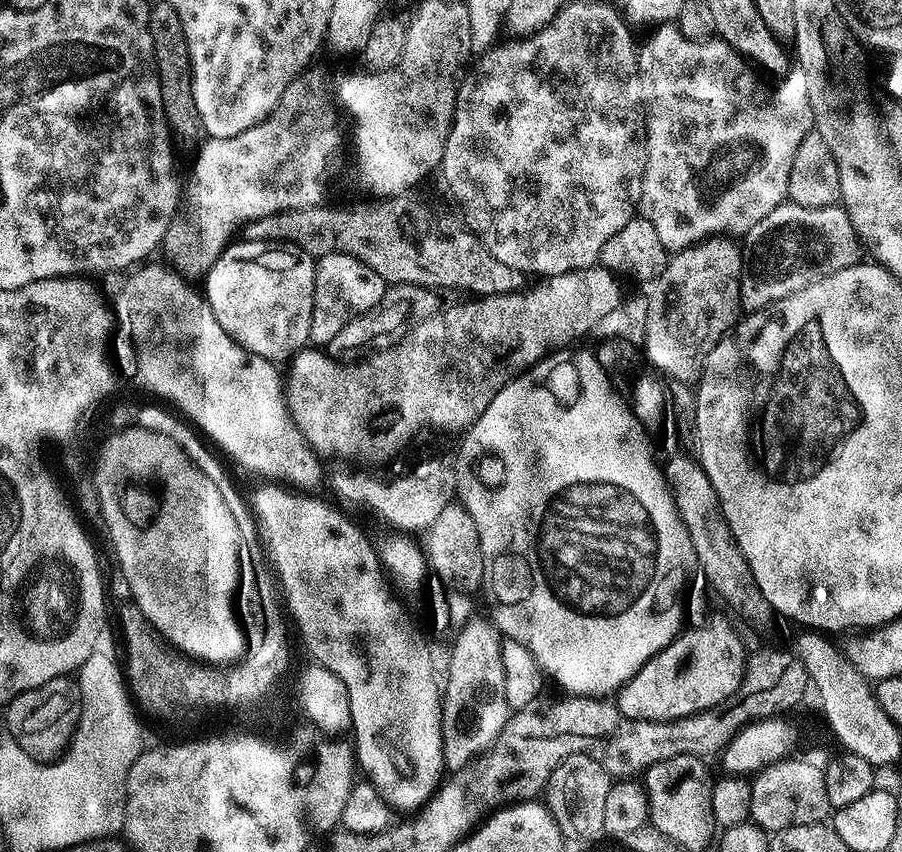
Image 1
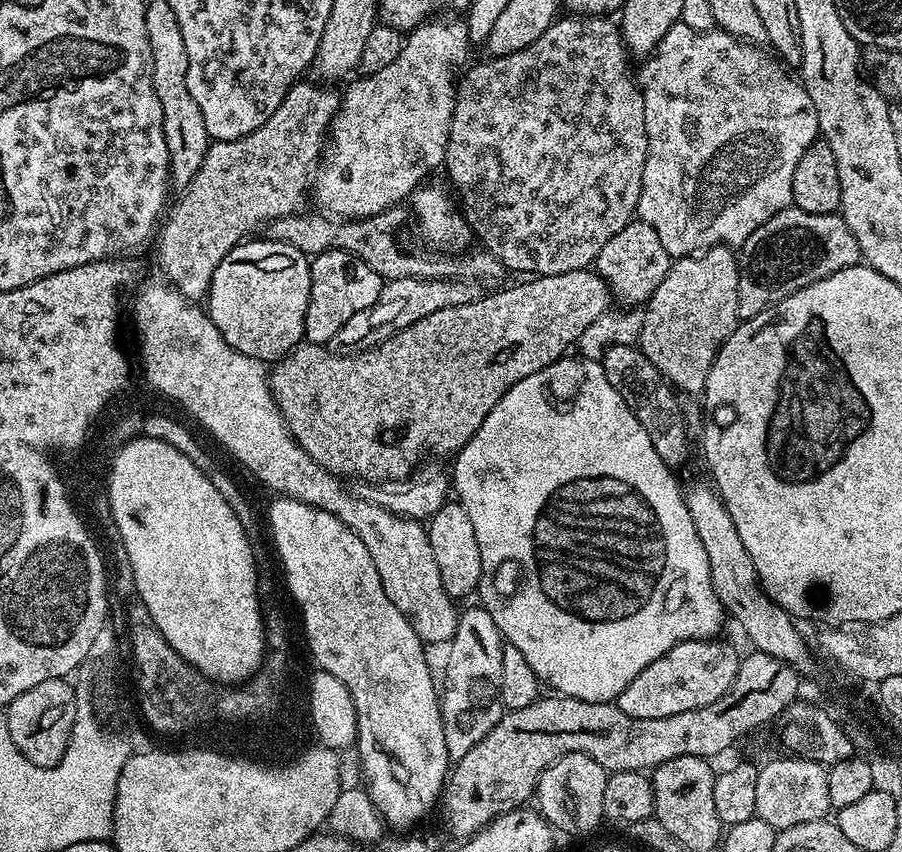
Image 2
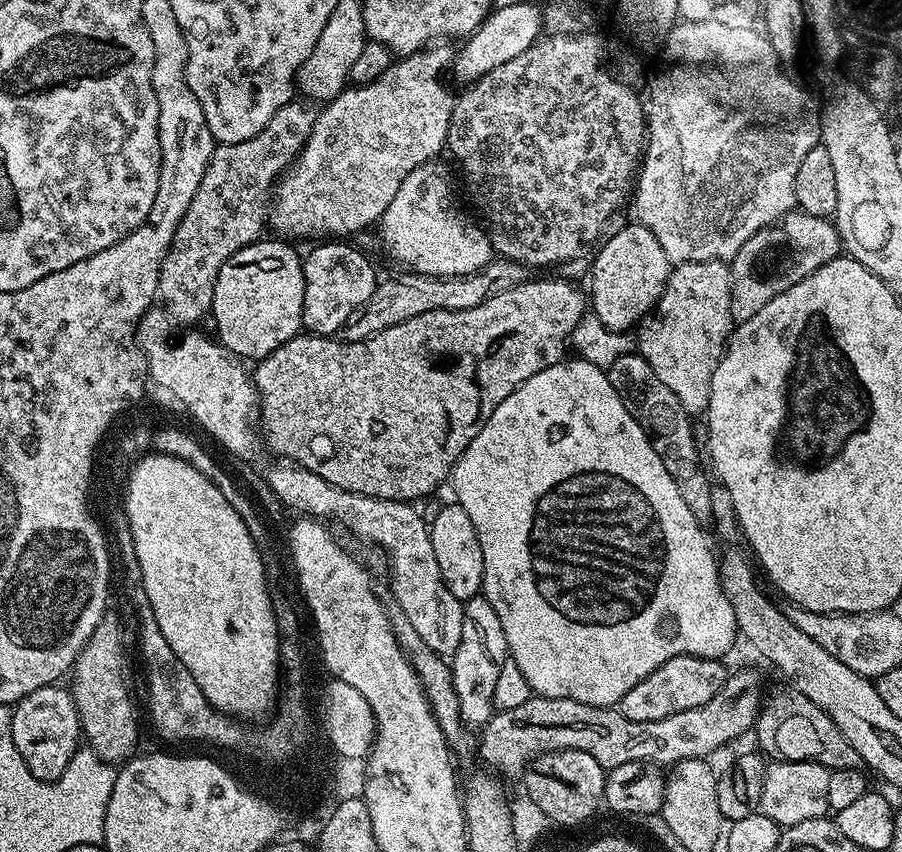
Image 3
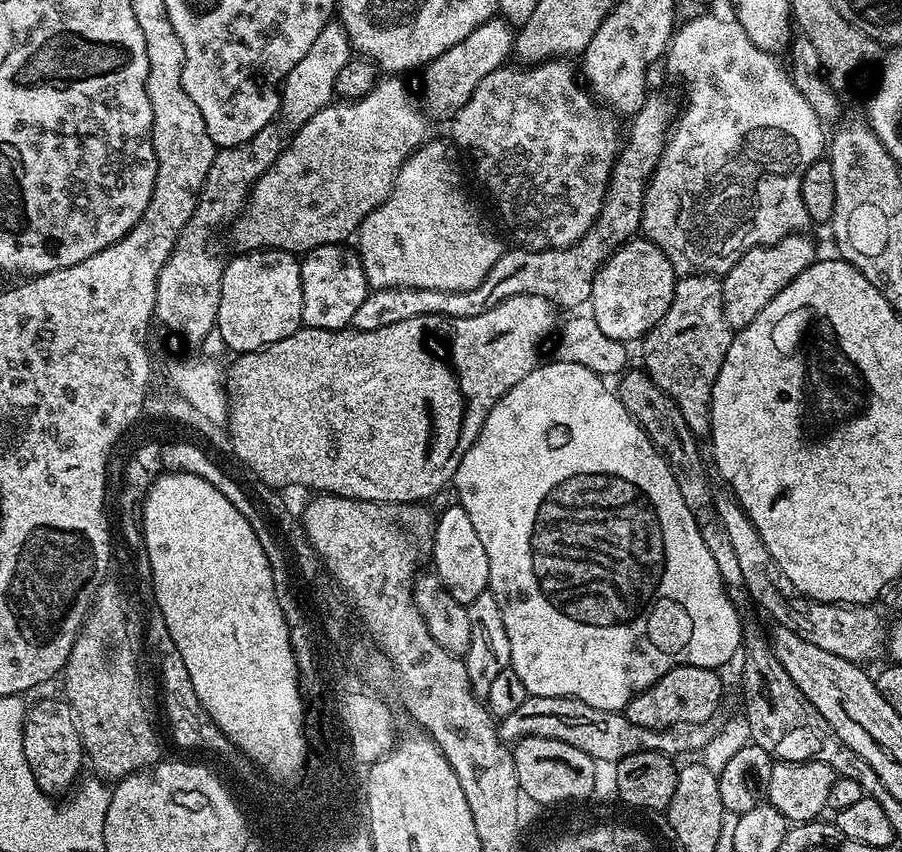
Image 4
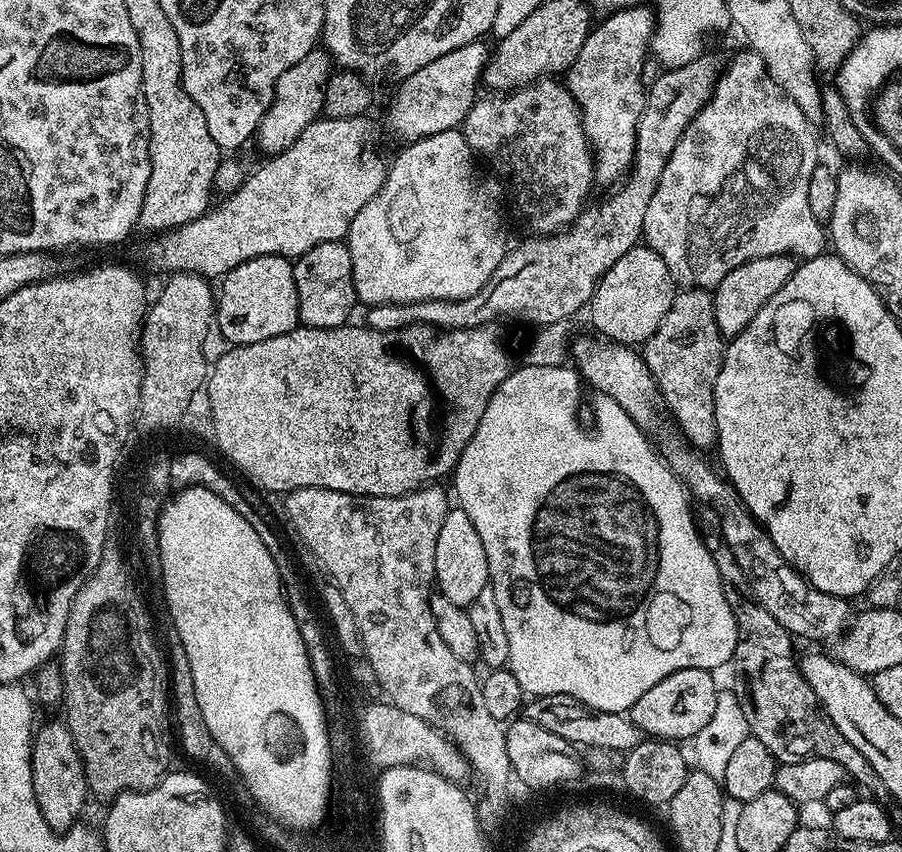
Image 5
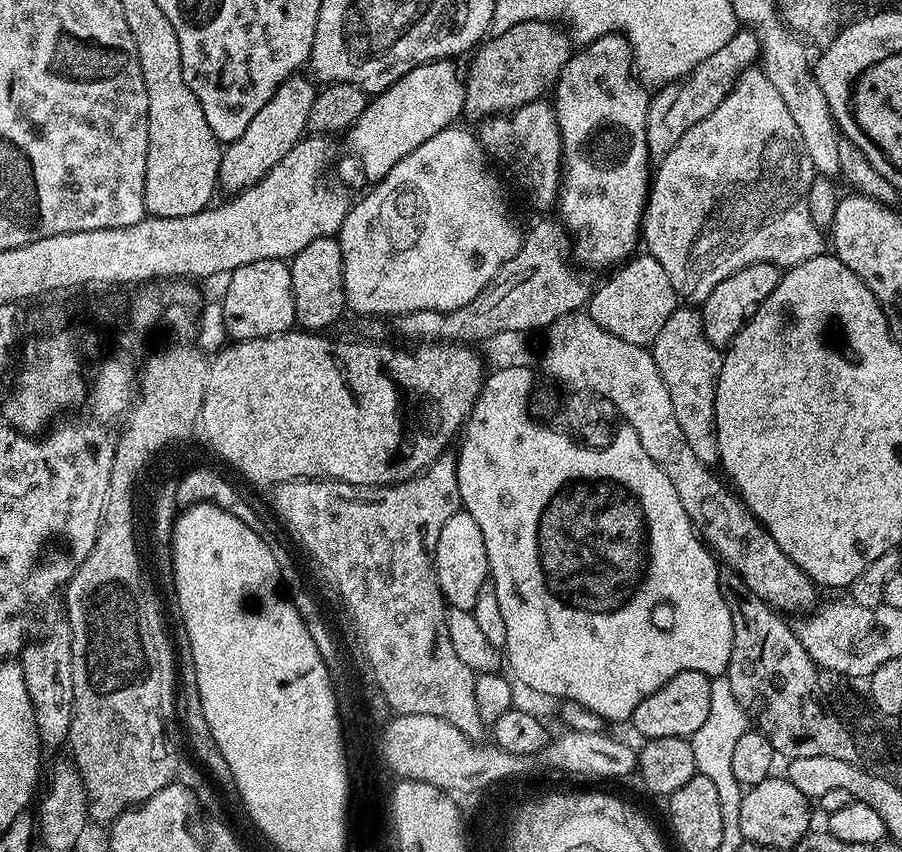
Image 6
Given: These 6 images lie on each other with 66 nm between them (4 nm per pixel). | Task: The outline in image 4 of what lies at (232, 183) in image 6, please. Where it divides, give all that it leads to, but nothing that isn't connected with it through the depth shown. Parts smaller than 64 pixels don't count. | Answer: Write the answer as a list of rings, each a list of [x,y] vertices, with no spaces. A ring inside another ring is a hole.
[[[339,19],[329,20],[326,26],[322,26],[322,34],[318,34],[314,46],[310,46],[306,58],[302,58],[302,62],[298,62],[298,66],[294,66],[290,74],[286,74],[284,86],[280,89],[282,120],[284,116],[285,122],[292,124],[293,129],[300,128],[306,122],[310,122],[310,118],[314,118],[318,110],[333,103],[338,70],[342,70],[342,66],[346,66],[346,62],[353,59],[353,56],[352,44],[348,40],[344,25]]]

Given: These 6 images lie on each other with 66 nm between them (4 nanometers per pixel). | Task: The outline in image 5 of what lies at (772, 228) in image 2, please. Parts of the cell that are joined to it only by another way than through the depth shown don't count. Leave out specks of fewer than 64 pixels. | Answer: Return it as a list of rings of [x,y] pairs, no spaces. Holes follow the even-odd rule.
[[[771,256],[742,262],[742,266],[730,270],[730,274],[726,274],[726,278],[722,278],[722,282],[718,282],[712,292],[714,322],[718,324],[721,336],[731,338],[746,330],[754,314],[758,314],[758,310],[762,310],[765,302],[774,298],[774,294],[778,294],[786,282],[790,282],[796,272],[796,265],[797,261],[791,256]]]

